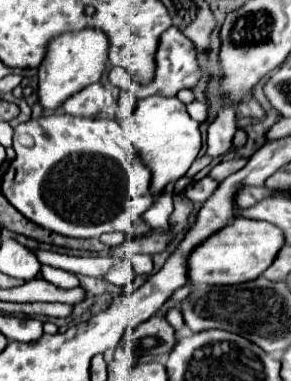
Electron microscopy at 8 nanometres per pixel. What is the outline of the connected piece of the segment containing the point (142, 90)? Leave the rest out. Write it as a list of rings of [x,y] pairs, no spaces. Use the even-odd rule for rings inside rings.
[[[168,28],[162,36],[160,36],[160,46],[156,52],[156,72],[154,78],[148,84],[132,84],[130,74],[126,74],[126,70],[122,68],[114,68],[114,86],[128,90],[130,94],[134,94],[136,98],[146,98],[152,94],[160,94],[160,96],[176,96],[178,90],[182,88],[192,88],[196,82],[200,80],[200,72],[198,72],[198,64],[196,64],[196,52],[192,42],[176,28]]]

